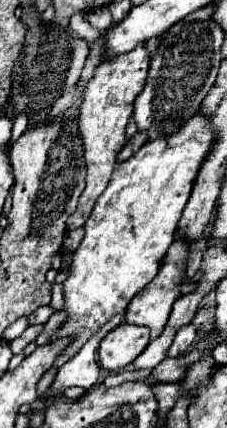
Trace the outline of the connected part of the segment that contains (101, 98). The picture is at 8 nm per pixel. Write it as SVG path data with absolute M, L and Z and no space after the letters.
M138 44L132 52L116 56L112 60L102 60L94 70L92 80L86 84L84 104L80 108L80 132L82 132L82 140L84 140L84 158L86 158L88 176L86 176L86 188L80 196L78 208L66 222L68 230L84 226L98 196L108 186L108 180L114 172L116 156L122 150L122 146L126 144L124 130L126 130L128 118L134 112L134 100L146 84L148 66L150 66L150 54L146 50L146 44Z

